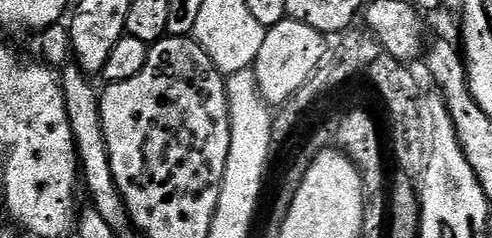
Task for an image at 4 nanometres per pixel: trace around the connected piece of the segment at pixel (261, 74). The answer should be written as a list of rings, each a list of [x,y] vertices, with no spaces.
[[[285,17],[277,26],[267,27],[267,32],[266,40],[262,40],[262,48],[256,57],[254,71],[261,97],[269,107],[279,108],[319,69],[326,57],[326,38],[309,24],[289,17]]]

